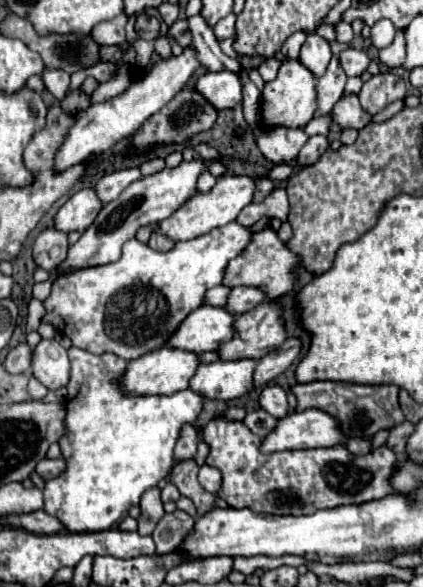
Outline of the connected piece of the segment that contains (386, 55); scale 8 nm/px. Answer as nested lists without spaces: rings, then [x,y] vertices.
[[[396,31],[396,37],[390,47],[380,49],[380,61],[386,67],[400,67],[406,59],[406,43],[404,43],[404,31]]]

